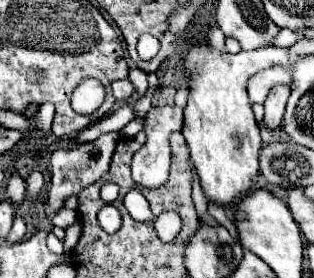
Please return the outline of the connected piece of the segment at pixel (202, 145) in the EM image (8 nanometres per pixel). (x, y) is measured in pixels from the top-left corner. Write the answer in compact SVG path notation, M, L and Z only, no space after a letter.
M194 46L186 56L184 70L190 76L190 96L184 108L182 134L188 142L190 158L208 202L230 204L256 186L260 176L260 132L248 102L246 80L264 70L268 60L278 60L276 64L290 64L290 50L270 46L254 52L220 54L210 46Z

